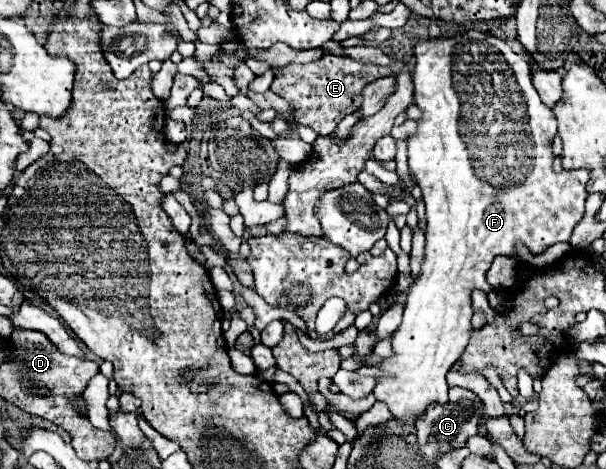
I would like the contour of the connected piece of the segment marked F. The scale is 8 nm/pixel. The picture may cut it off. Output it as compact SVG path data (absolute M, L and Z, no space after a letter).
M467 30L459 36L453 38L427 38L427 40L419 40L415 44L415 68L413 68L413 84L415 84L415 92L413 92L413 102L415 106L421 110L421 118L417 120L417 132L411 134L407 138L407 146L409 146L409 168L411 174L417 180L417 186L423 192L423 200L427 206L427 246L425 246L425 262L421 268L421 278L411 286L409 290L409 298L405 302L405 312L403 312L403 322L397 328L397 332L391 338L391 356L383 358L377 368L383 372L383 376L377 378L377 386L373 390L373 396L379 402L385 402L393 414L395 420L407 424L407 422L417 422L419 416L433 404L447 404L447 382L445 382L445 374L449 372L449 368L459 360L459 356L463 354L467 342L469 342L469 332L471 332L471 292L475 288L491 292L491 286L485 280L485 272L489 270L491 262L495 256L509 256L515 258L517 256L517 242L521 242L523 246L529 248L531 254L541 254L545 252L551 244L557 242L571 242L571 234L573 228L577 226L577 222L583 218L583 206L585 206L585 198L587 198L587 182L589 182L589 174L587 170L579 168L579 170L563 170L561 174L555 174L551 168L551 140L557 134L557 120L553 116L553 112L539 100L539 94L535 92L535 86L531 84L531 72L529 72L529 64L527 60L517 54L509 42L493 38L489 32L481 32L481 30Z

